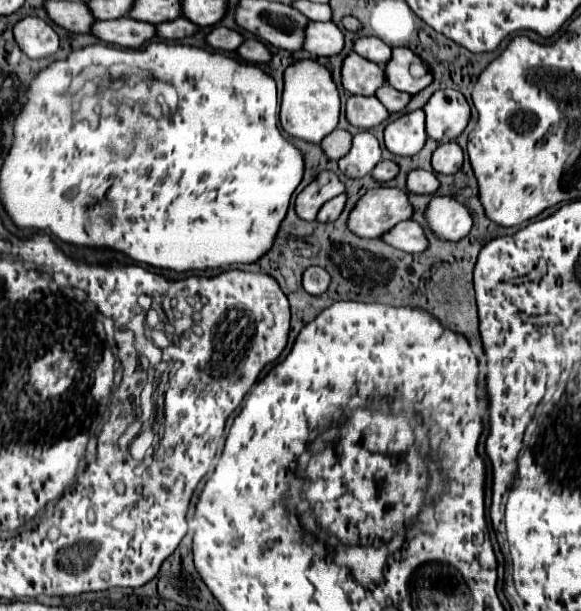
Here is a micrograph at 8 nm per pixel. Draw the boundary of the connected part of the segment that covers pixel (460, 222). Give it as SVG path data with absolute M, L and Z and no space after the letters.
M433 197L425 217L431 229L449 241L459 241L471 231L473 225L467 207L457 203L453 197Z

